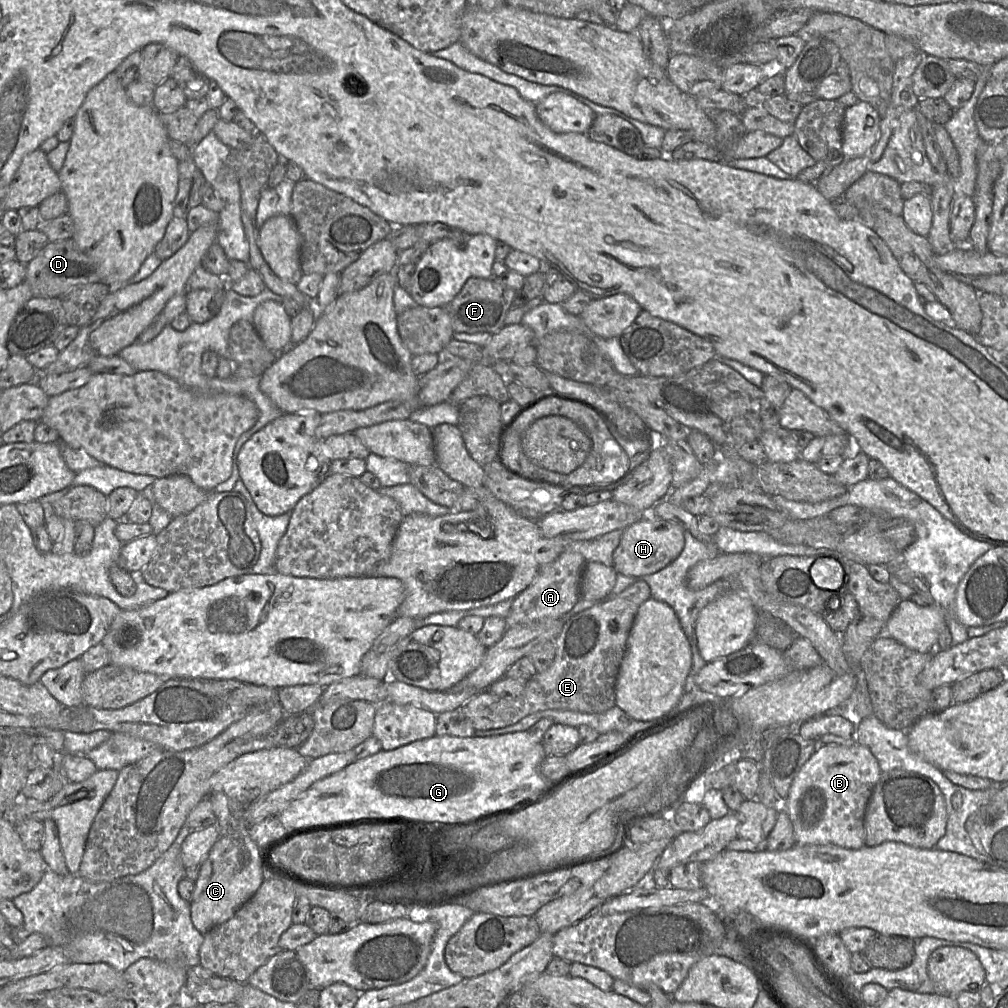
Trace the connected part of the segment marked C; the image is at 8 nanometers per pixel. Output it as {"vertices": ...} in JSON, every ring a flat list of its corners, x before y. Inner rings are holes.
{"vertices":[[275,746,244,753,211,777,210,792,206,798,211,801,218,818,216,825,219,828,219,837,206,859,198,866,199,873,190,901,191,921,202,935,230,919,256,893,265,879,264,856,250,837,249,826,245,822,246,811,262,797,297,777,306,768,309,760,301,755,297,748]]}

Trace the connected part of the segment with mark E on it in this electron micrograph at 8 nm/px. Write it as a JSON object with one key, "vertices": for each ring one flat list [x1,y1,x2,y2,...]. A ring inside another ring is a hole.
{"vertices":[[639,581,628,586,613,598,603,600,583,610,563,625,554,639,555,658,551,666,542,673,536,673,516,698,501,698,489,690,480,692,469,699,461,710,476,730,503,728,519,722,524,717,542,710,571,710,581,713,603,713,616,705,615,684,621,661,625,655,627,639,640,605,651,598,647,583]]}

